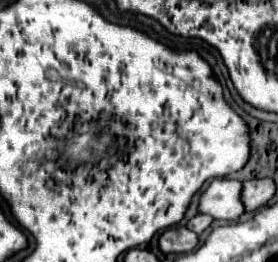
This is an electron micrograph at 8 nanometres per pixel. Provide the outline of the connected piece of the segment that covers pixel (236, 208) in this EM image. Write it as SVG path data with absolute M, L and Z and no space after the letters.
M214 179L200 197L200 213L214 219L236 221L244 211L242 181L238 179Z

